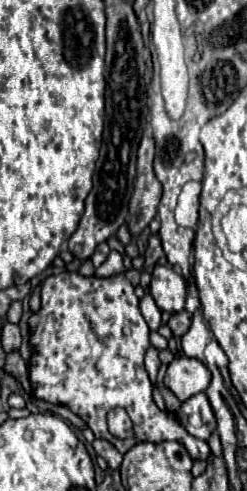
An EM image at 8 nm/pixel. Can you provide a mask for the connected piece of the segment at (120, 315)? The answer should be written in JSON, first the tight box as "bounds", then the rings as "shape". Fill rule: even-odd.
{"bounds":[29,272,211,460],"shape":[[[61,272],[49,276],[41,284],[41,310],[29,318],[29,324],[33,328],[31,344],[33,352],[31,356],[31,386],[35,390],[35,396],[51,402],[51,404],[65,404],[73,414],[77,414],[95,434],[95,438],[109,440],[121,454],[131,450],[135,442],[167,442],[167,440],[179,440],[185,444],[187,452],[193,460],[207,460],[211,456],[211,450],[207,442],[199,442],[187,430],[179,424],[179,420],[173,414],[161,412],[153,402],[153,388],[149,374],[145,370],[143,358],[149,344],[149,326],[145,318],[139,312],[139,298],[135,296],[135,290],[131,282],[125,278],[125,274],[109,276],[109,278],[97,278],[97,276],[81,276],[79,272]],[[121,406],[127,410],[129,418],[133,420],[133,438],[119,440],[109,434],[105,416],[111,408]]]}

